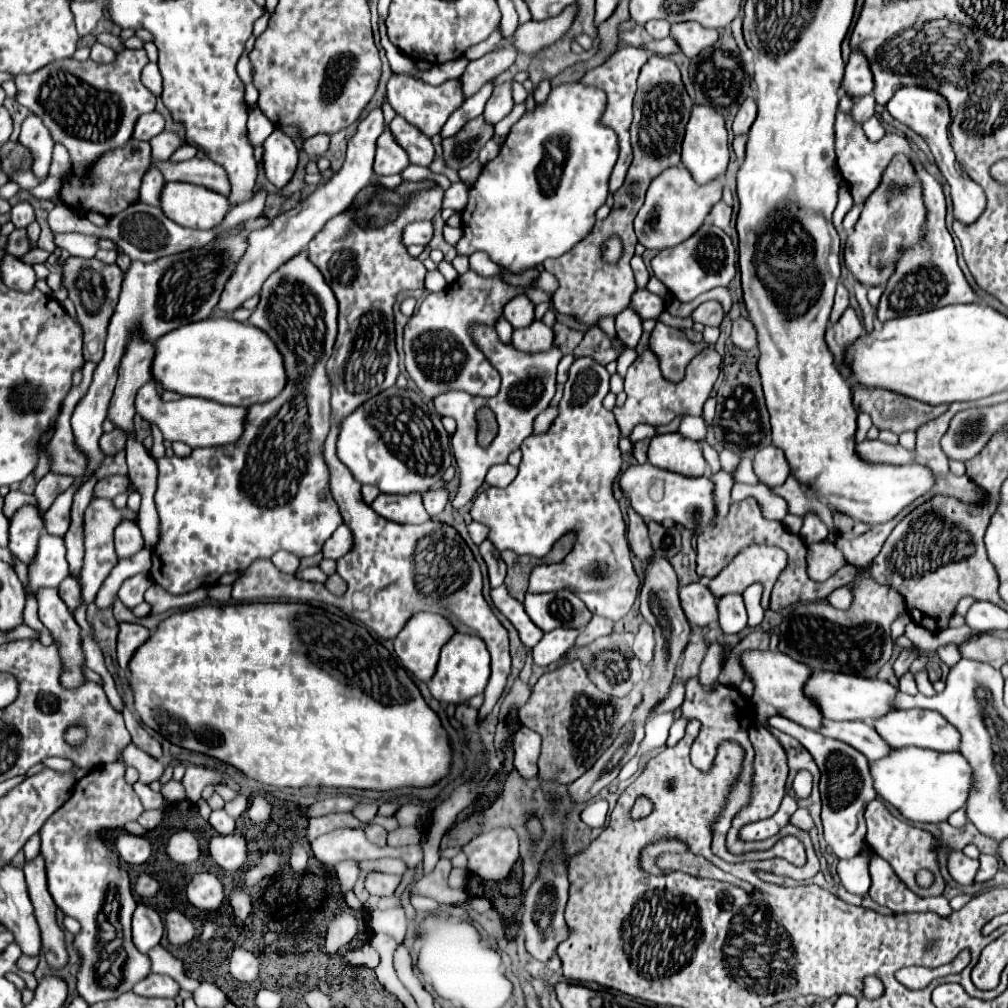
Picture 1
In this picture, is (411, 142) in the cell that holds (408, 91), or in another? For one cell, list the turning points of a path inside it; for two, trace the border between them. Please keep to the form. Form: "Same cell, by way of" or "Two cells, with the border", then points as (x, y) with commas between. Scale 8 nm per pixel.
Two cells, with the border (397, 115), (406, 119), (412, 126), (419, 129), (421, 133), (431, 138)

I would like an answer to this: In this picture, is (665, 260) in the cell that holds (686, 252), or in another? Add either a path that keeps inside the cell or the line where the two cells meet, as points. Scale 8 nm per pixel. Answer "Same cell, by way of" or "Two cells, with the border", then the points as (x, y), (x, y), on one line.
Same cell, by way of (675, 262)

